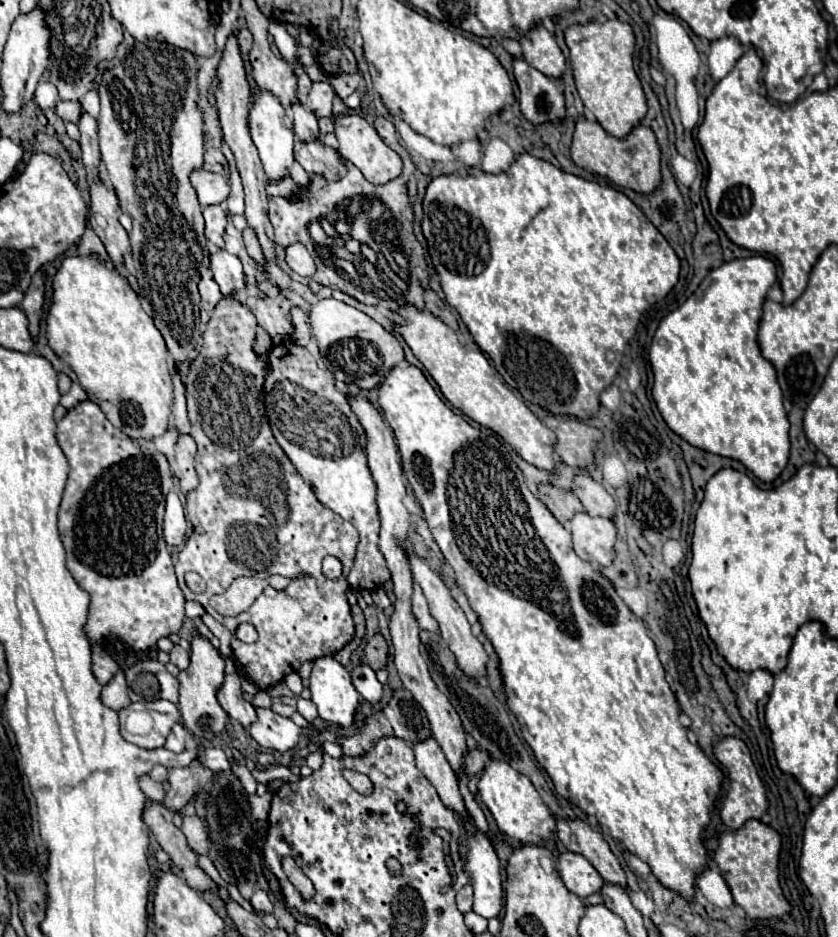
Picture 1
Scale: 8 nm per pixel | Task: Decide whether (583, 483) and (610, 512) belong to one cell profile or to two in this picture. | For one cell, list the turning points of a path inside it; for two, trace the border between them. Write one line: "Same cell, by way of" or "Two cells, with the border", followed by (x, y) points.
Same cell, by way of (599, 496)

